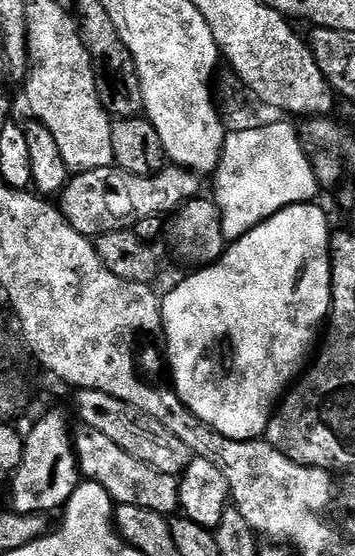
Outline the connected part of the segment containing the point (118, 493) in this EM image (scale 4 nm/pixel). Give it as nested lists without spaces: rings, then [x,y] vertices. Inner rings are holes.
[[[84,426],[78,429],[73,437],[73,448],[77,451],[77,464],[81,467],[82,477],[86,481],[94,480],[113,499],[114,505],[143,506],[143,510],[155,510],[166,518],[180,509],[178,477],[163,474],[163,470],[155,470],[155,466],[147,466],[147,462],[139,462],[139,458],[115,446],[115,442],[99,434],[99,430]]]

